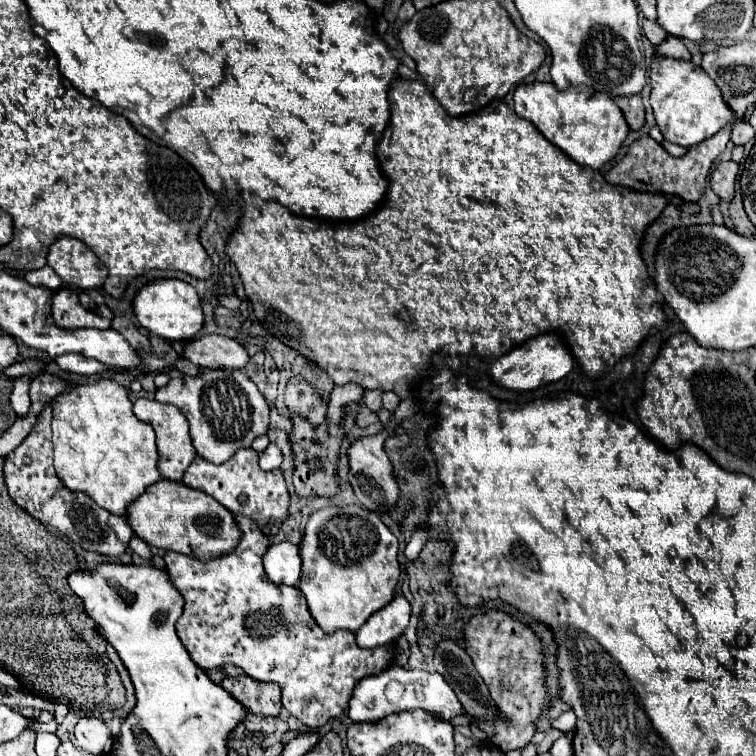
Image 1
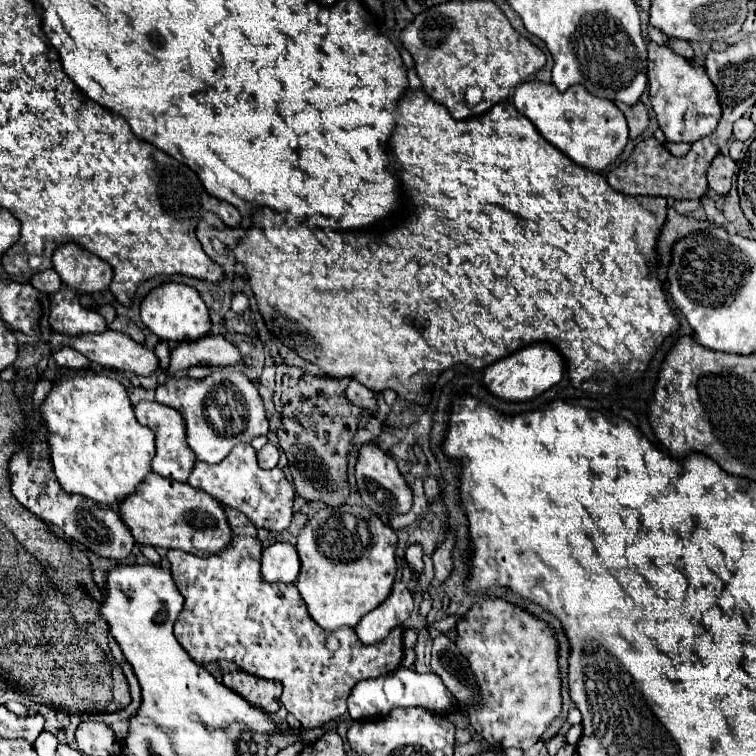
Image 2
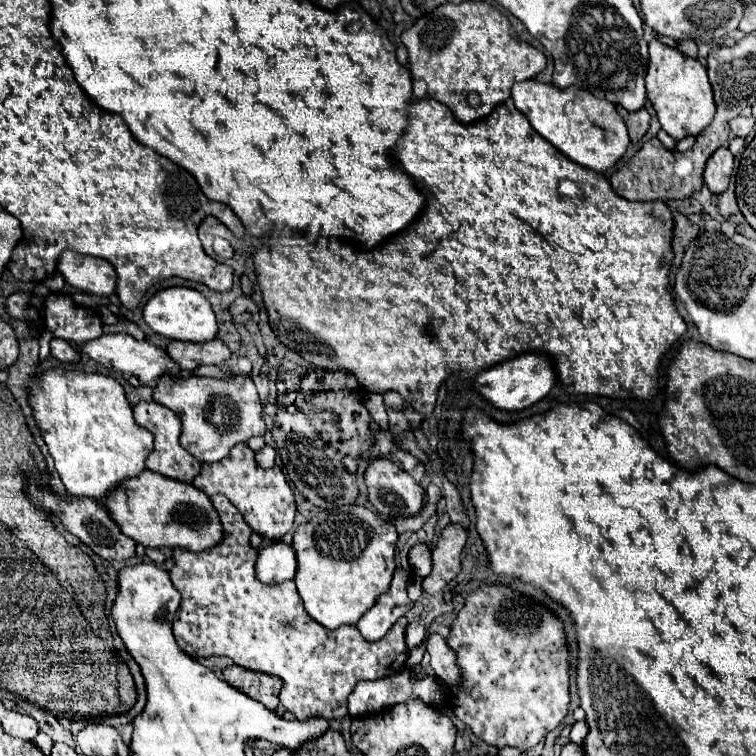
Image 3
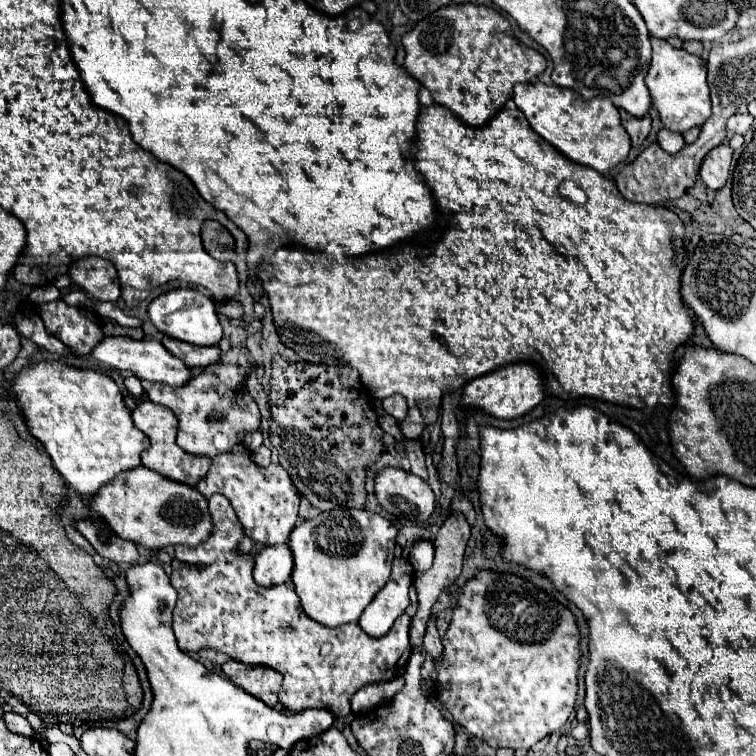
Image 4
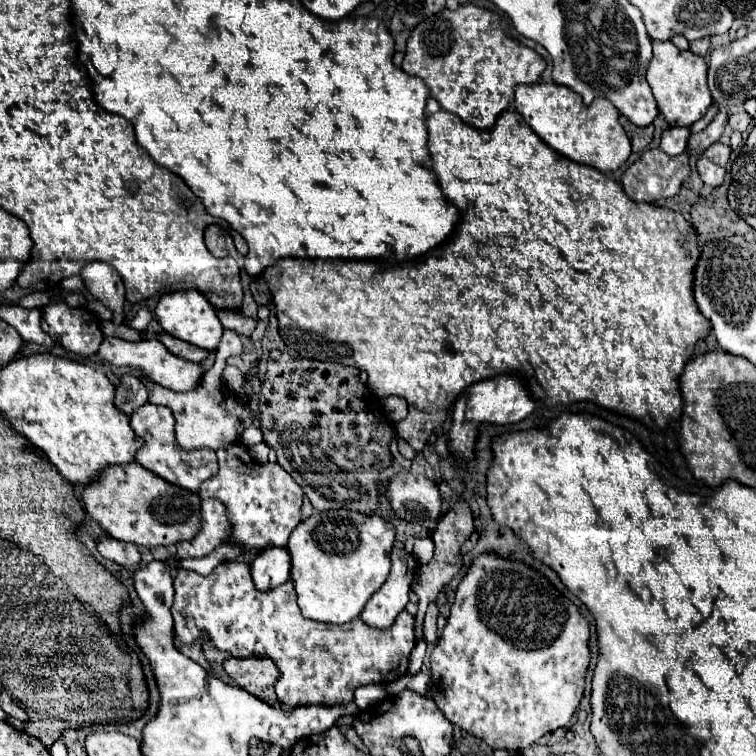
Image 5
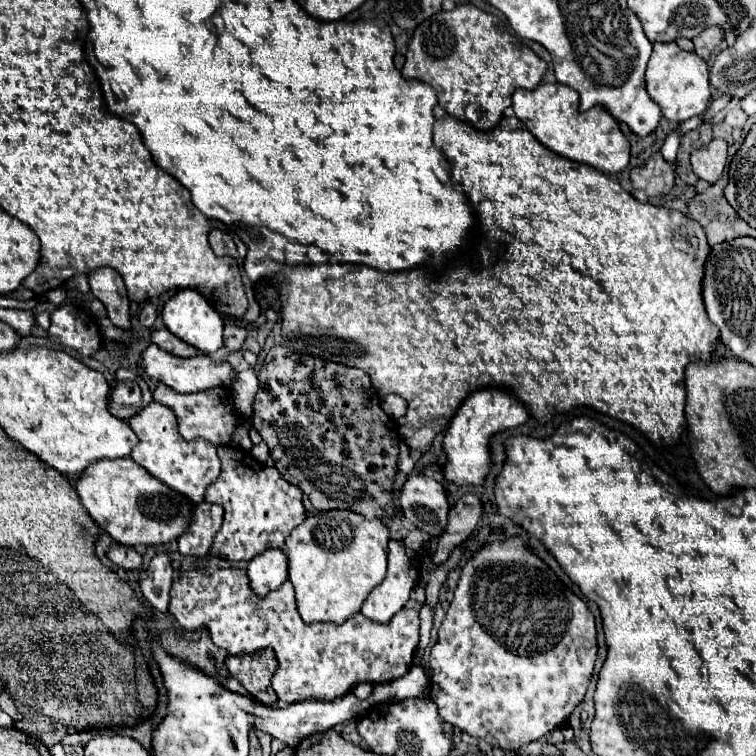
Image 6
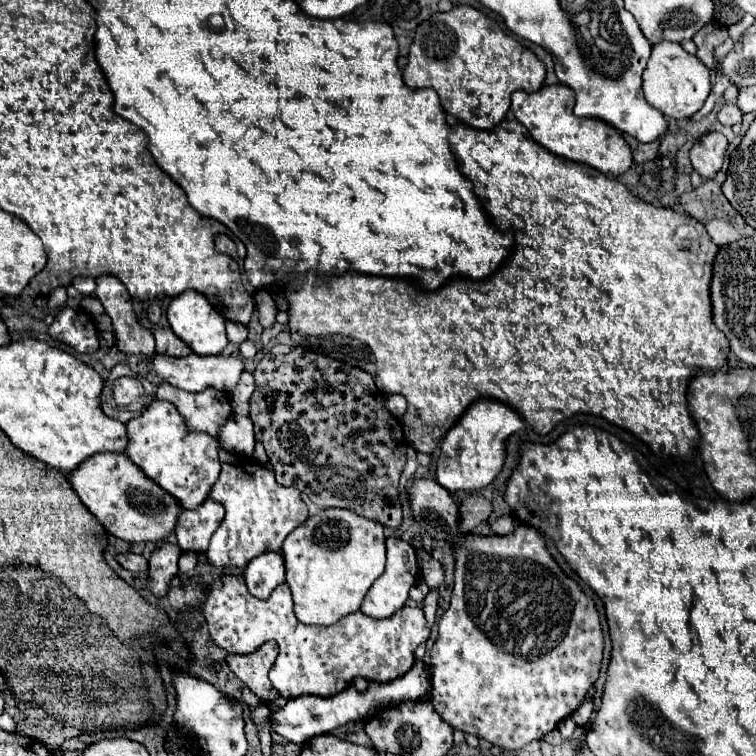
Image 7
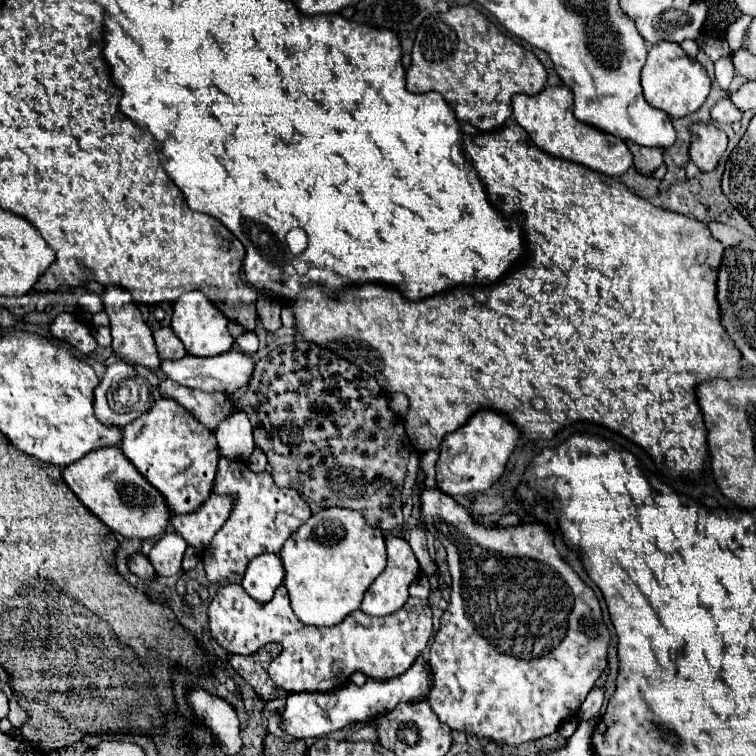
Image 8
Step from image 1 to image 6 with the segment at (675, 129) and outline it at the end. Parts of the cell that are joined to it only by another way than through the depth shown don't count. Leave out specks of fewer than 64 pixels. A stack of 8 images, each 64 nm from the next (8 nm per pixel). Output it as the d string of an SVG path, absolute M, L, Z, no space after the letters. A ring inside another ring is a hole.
M674 42L654 44L646 70L646 88L650 98L662 108L662 114L670 122L678 124L692 116L700 116L710 102L708 64L696 52L684 52Z

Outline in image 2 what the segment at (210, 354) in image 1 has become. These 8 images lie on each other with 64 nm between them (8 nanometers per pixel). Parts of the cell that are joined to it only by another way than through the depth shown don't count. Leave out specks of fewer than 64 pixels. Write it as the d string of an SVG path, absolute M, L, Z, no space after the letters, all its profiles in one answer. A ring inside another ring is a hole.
M202 336L202 340L192 340L192 342L182 342L178 344L176 350L170 352L170 366L166 373L158 376L158 384L164 384L169 376L174 375L178 370L186 370L190 366L238 366L244 360L242 352L238 350L238 346L230 340L226 340L224 336Z

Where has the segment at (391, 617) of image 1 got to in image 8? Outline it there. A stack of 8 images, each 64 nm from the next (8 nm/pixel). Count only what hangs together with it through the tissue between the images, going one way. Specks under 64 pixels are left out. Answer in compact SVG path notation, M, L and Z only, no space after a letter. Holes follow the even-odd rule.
M386 536L386 548L388 548L388 564L384 572L378 576L378 580L372 582L372 586L366 590L360 610L364 610L368 616L388 616L402 608L408 600L408 586L410 582L420 574L418 560L410 548L410 544L404 538L398 536Z

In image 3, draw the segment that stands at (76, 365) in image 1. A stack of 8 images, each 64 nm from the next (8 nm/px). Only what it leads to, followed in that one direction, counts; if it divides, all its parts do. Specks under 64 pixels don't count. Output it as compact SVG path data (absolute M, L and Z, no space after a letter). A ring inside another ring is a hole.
M54 338L50 342L50 352L60 362L68 362L68 364L78 364L80 362L80 352L72 344L68 344L66 340Z

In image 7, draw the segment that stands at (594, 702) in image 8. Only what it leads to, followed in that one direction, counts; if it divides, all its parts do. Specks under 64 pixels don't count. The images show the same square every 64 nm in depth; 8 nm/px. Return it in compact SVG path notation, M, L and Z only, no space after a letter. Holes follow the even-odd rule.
M589 701L581 705L573 714L572 719L579 726L585 726L591 719L591 714L595 710L593 702Z

